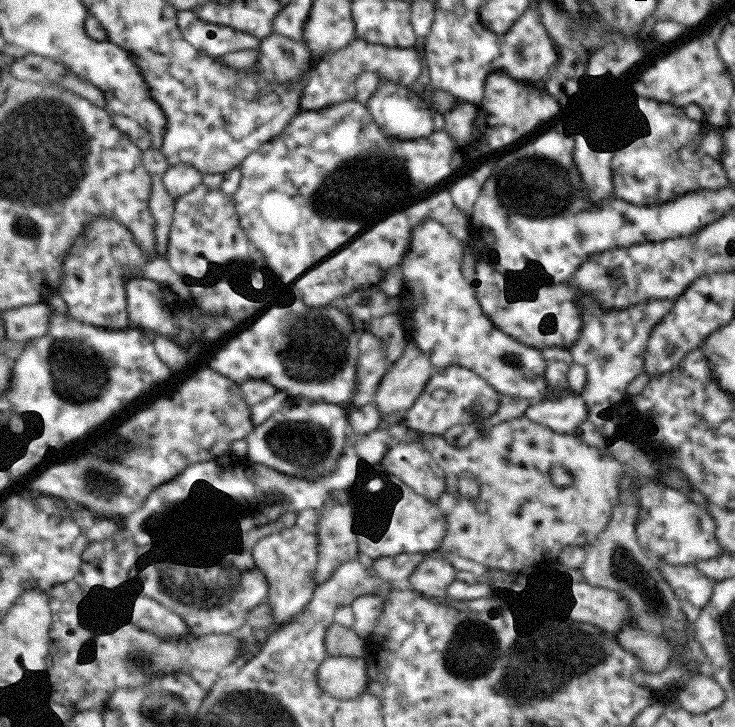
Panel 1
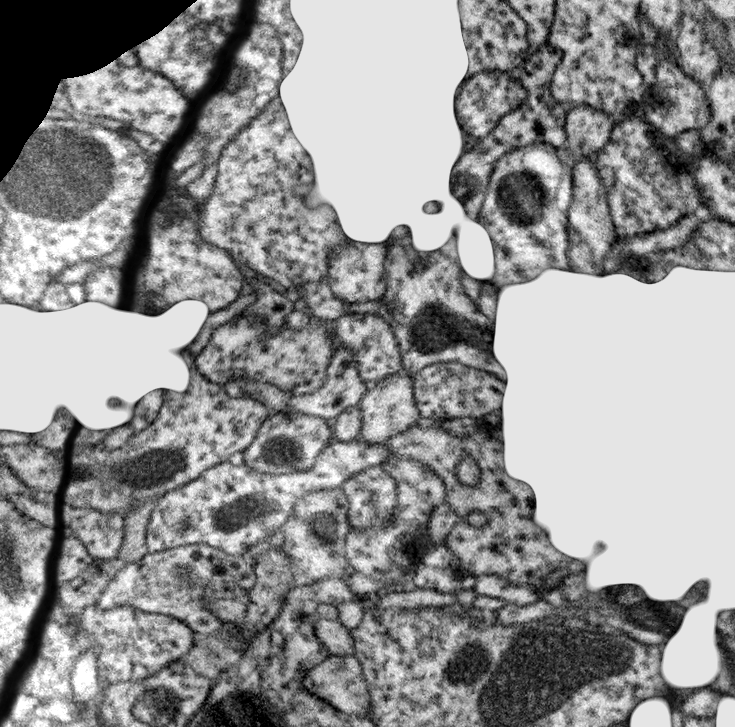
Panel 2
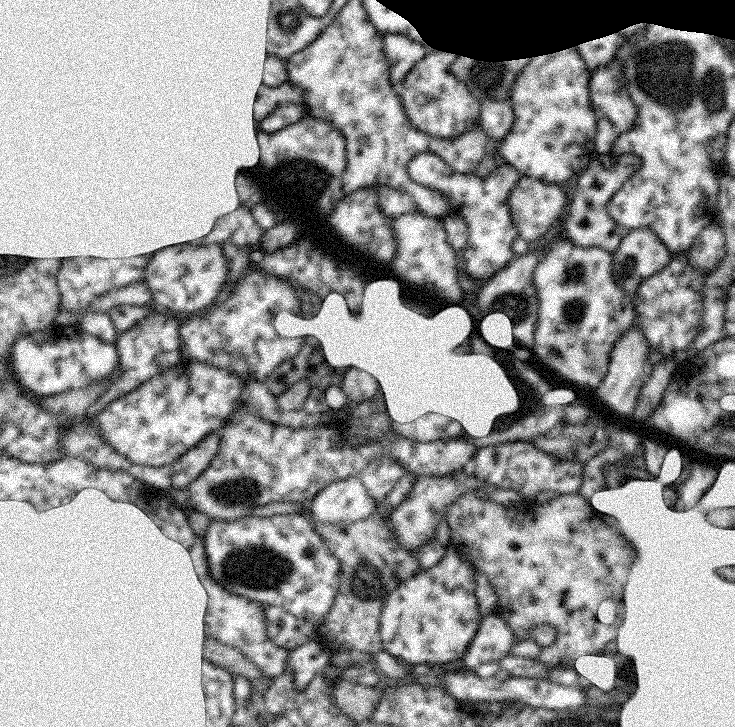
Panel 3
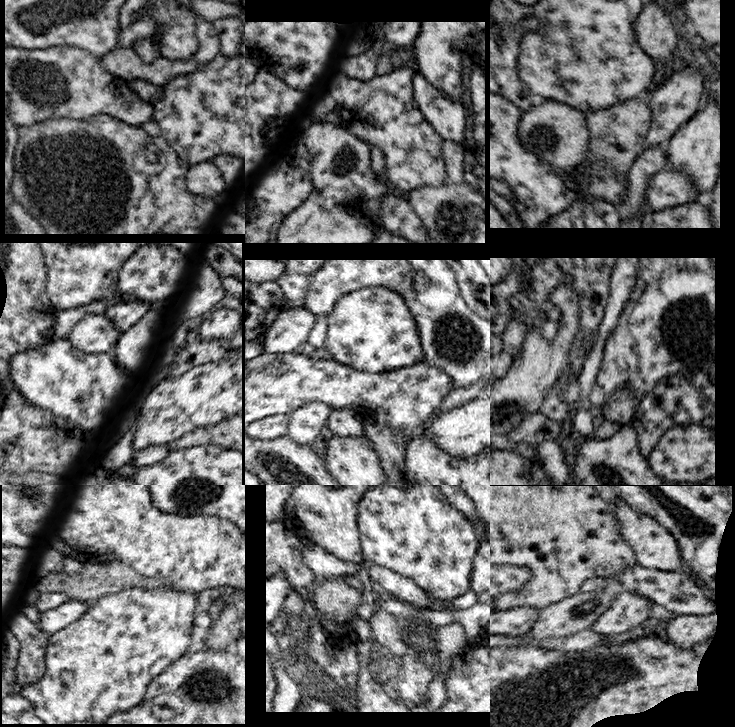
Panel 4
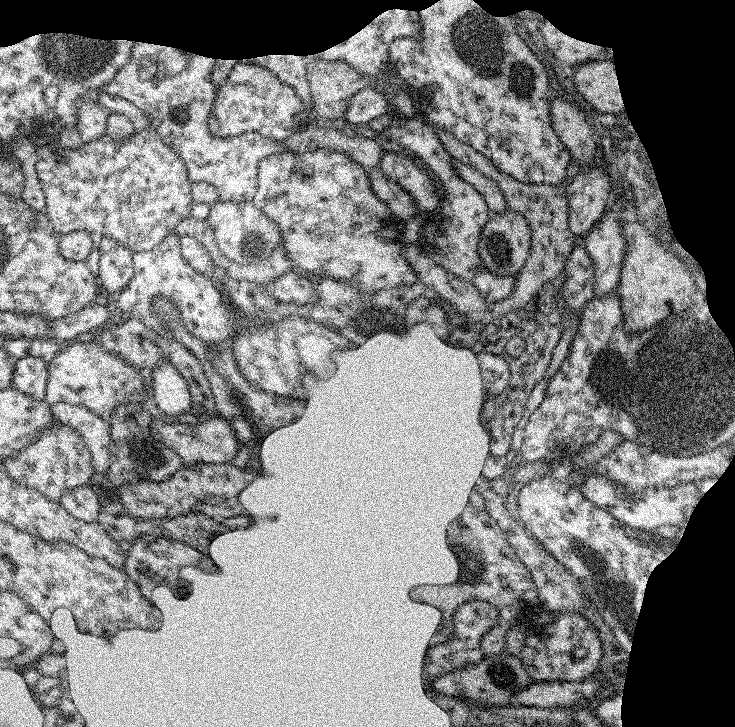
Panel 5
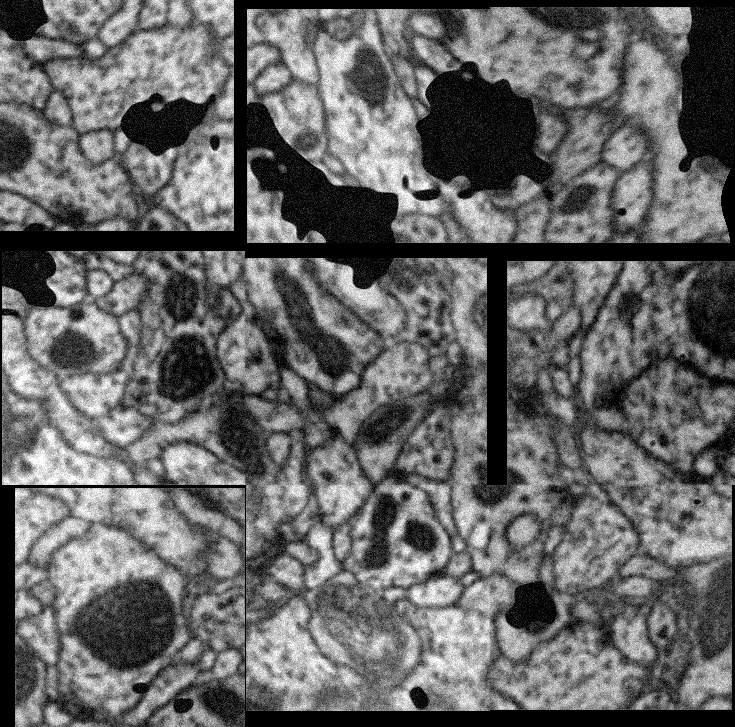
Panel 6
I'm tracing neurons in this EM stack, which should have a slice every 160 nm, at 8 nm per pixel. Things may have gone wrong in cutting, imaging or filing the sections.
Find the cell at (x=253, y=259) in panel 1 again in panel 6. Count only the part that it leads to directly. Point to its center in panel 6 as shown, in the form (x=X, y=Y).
(x=126, y=294)

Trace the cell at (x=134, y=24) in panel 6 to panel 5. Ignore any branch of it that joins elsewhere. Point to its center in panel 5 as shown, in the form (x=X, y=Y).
(x=93, y=116)

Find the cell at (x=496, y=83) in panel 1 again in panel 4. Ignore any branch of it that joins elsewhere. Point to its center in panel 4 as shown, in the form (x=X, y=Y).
(x=446, y=115)

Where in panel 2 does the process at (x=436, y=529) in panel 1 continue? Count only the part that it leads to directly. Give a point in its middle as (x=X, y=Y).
(x=372, y=493)

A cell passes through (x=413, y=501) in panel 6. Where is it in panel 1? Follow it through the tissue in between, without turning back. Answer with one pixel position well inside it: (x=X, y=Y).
(x=413, y=464)

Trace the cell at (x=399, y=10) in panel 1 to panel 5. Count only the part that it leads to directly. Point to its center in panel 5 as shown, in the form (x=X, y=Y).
(x=254, y=100)

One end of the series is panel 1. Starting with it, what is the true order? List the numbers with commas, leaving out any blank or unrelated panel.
1, 2, 3, 4, 5, 6

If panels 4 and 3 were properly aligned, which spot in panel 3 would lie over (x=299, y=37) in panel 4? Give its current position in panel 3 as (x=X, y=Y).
(x=341, y=84)

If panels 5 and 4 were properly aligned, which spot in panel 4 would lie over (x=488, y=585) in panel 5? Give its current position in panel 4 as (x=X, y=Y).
(x=568, y=541)

